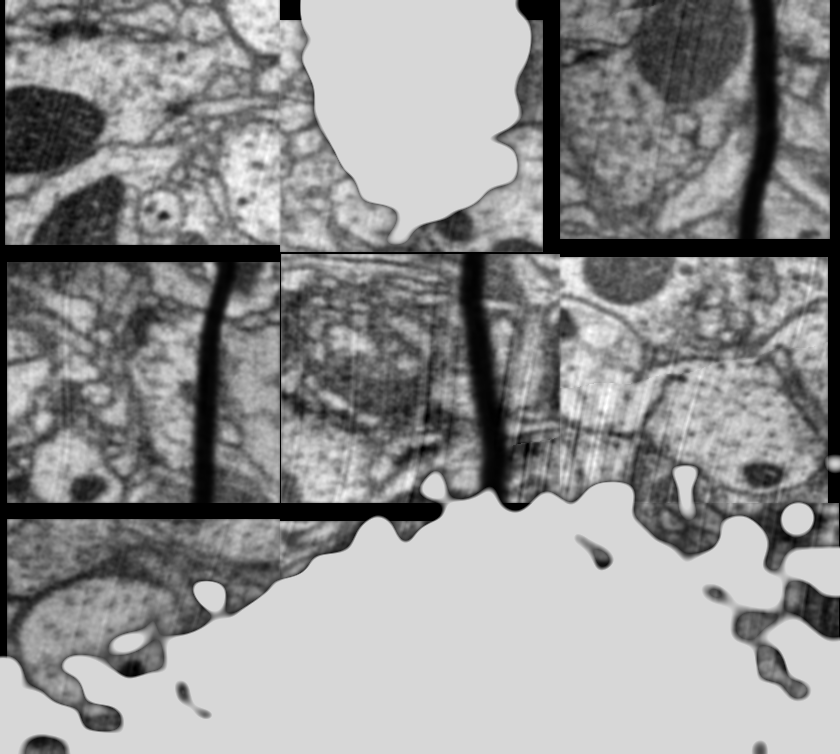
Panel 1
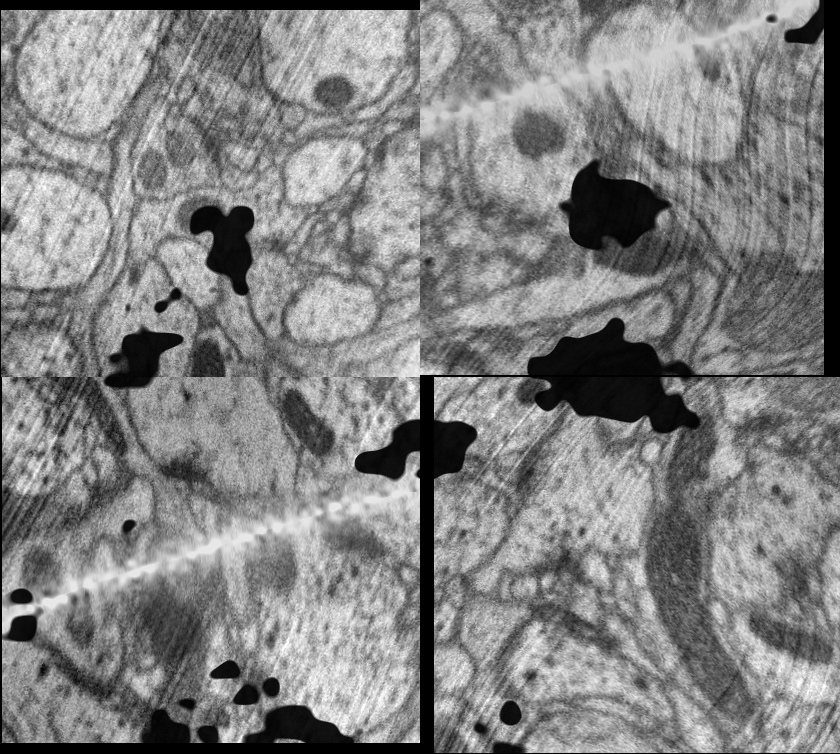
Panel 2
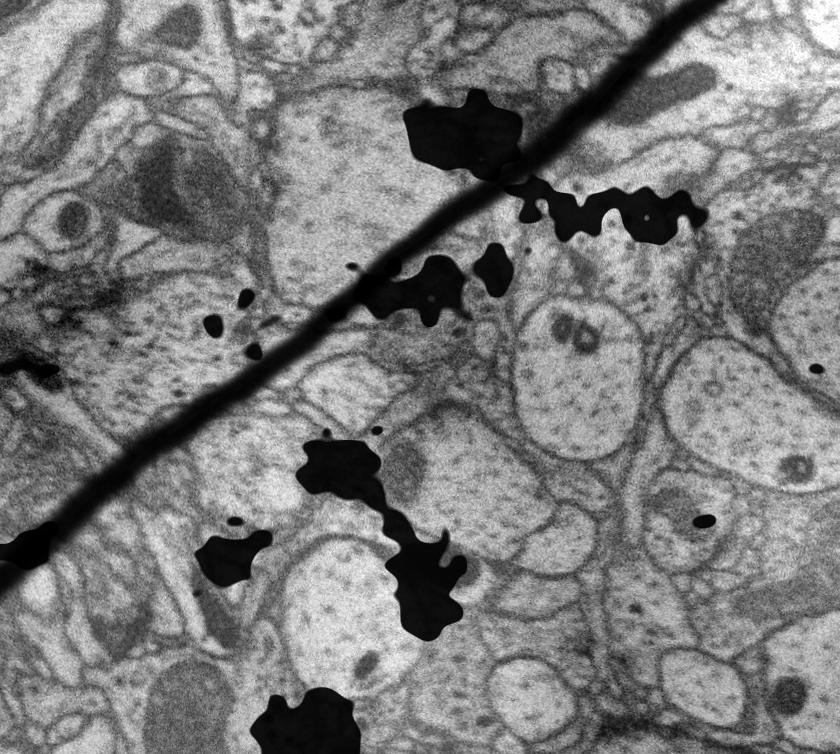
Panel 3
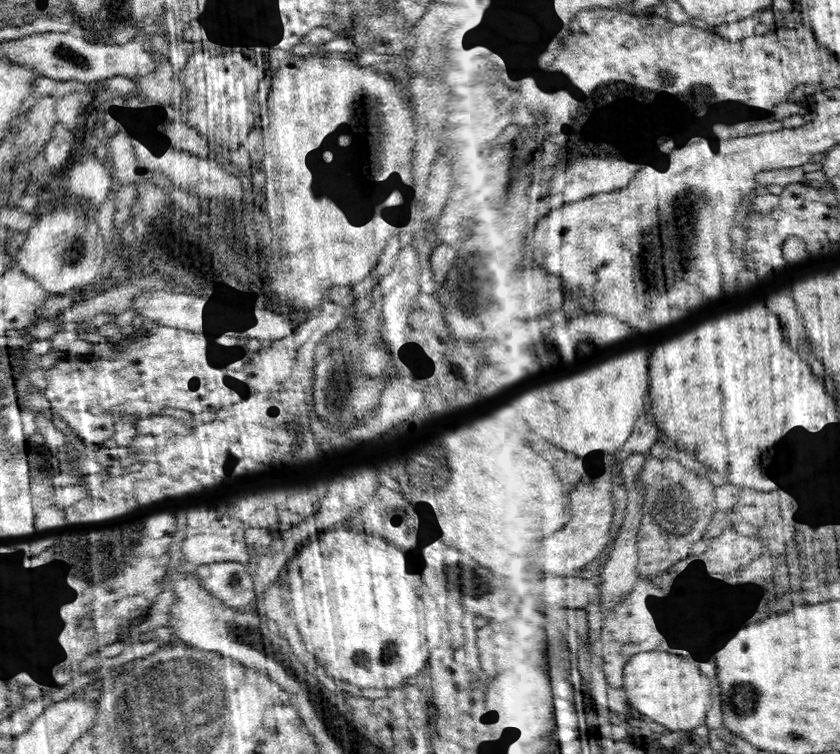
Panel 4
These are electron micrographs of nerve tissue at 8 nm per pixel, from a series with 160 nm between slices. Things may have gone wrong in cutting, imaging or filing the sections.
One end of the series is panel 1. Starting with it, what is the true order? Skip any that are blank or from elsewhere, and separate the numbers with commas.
1, 4, 3, 2

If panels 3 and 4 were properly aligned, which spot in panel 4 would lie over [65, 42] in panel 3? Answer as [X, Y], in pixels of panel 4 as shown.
[81, 31]

